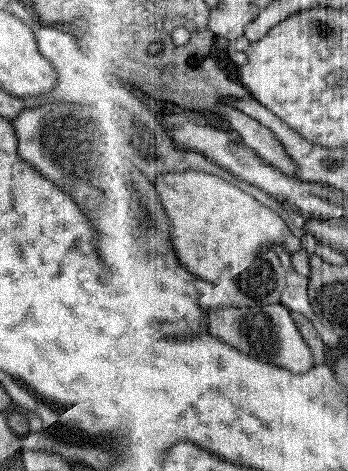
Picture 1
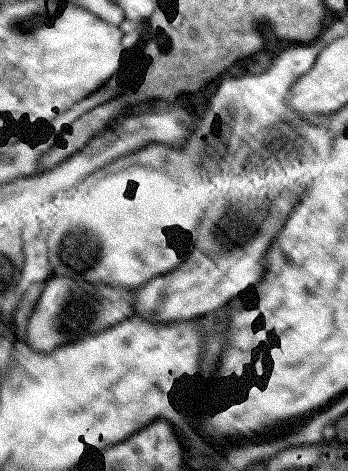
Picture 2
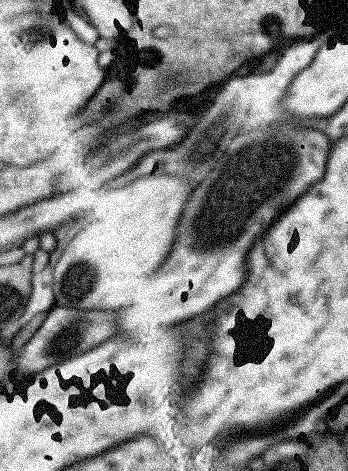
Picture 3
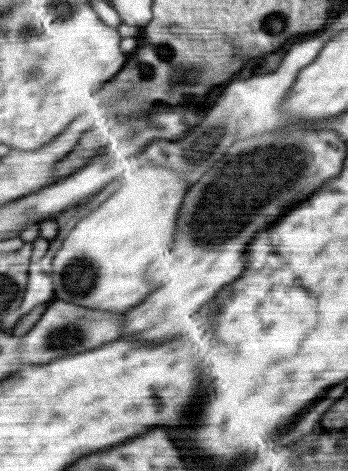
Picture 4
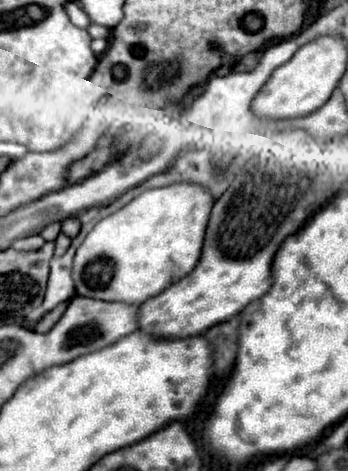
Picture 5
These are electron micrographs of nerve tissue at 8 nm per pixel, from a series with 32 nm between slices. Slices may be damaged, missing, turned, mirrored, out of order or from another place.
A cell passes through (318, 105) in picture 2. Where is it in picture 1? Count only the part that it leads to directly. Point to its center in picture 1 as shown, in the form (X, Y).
(3, 48)

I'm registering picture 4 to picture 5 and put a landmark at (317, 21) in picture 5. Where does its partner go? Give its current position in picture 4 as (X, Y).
(342, 18)

